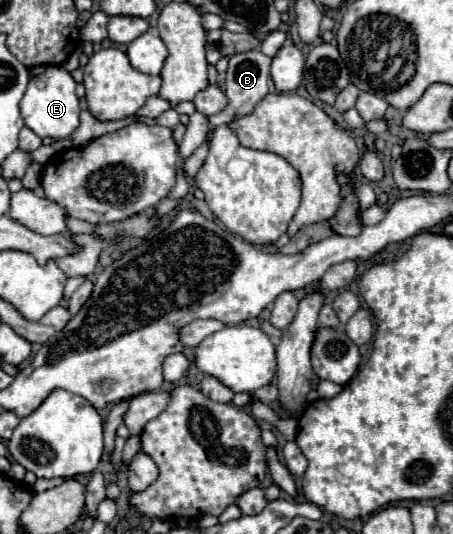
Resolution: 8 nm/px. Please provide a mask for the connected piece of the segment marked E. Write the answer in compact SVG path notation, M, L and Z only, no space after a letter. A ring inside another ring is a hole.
M49 65L43 75L35 75L29 81L29 87L21 99L21 115L25 125L35 131L41 139L67 139L79 125L79 99L75 95L75 81L71 73L67 73L59 65Z

